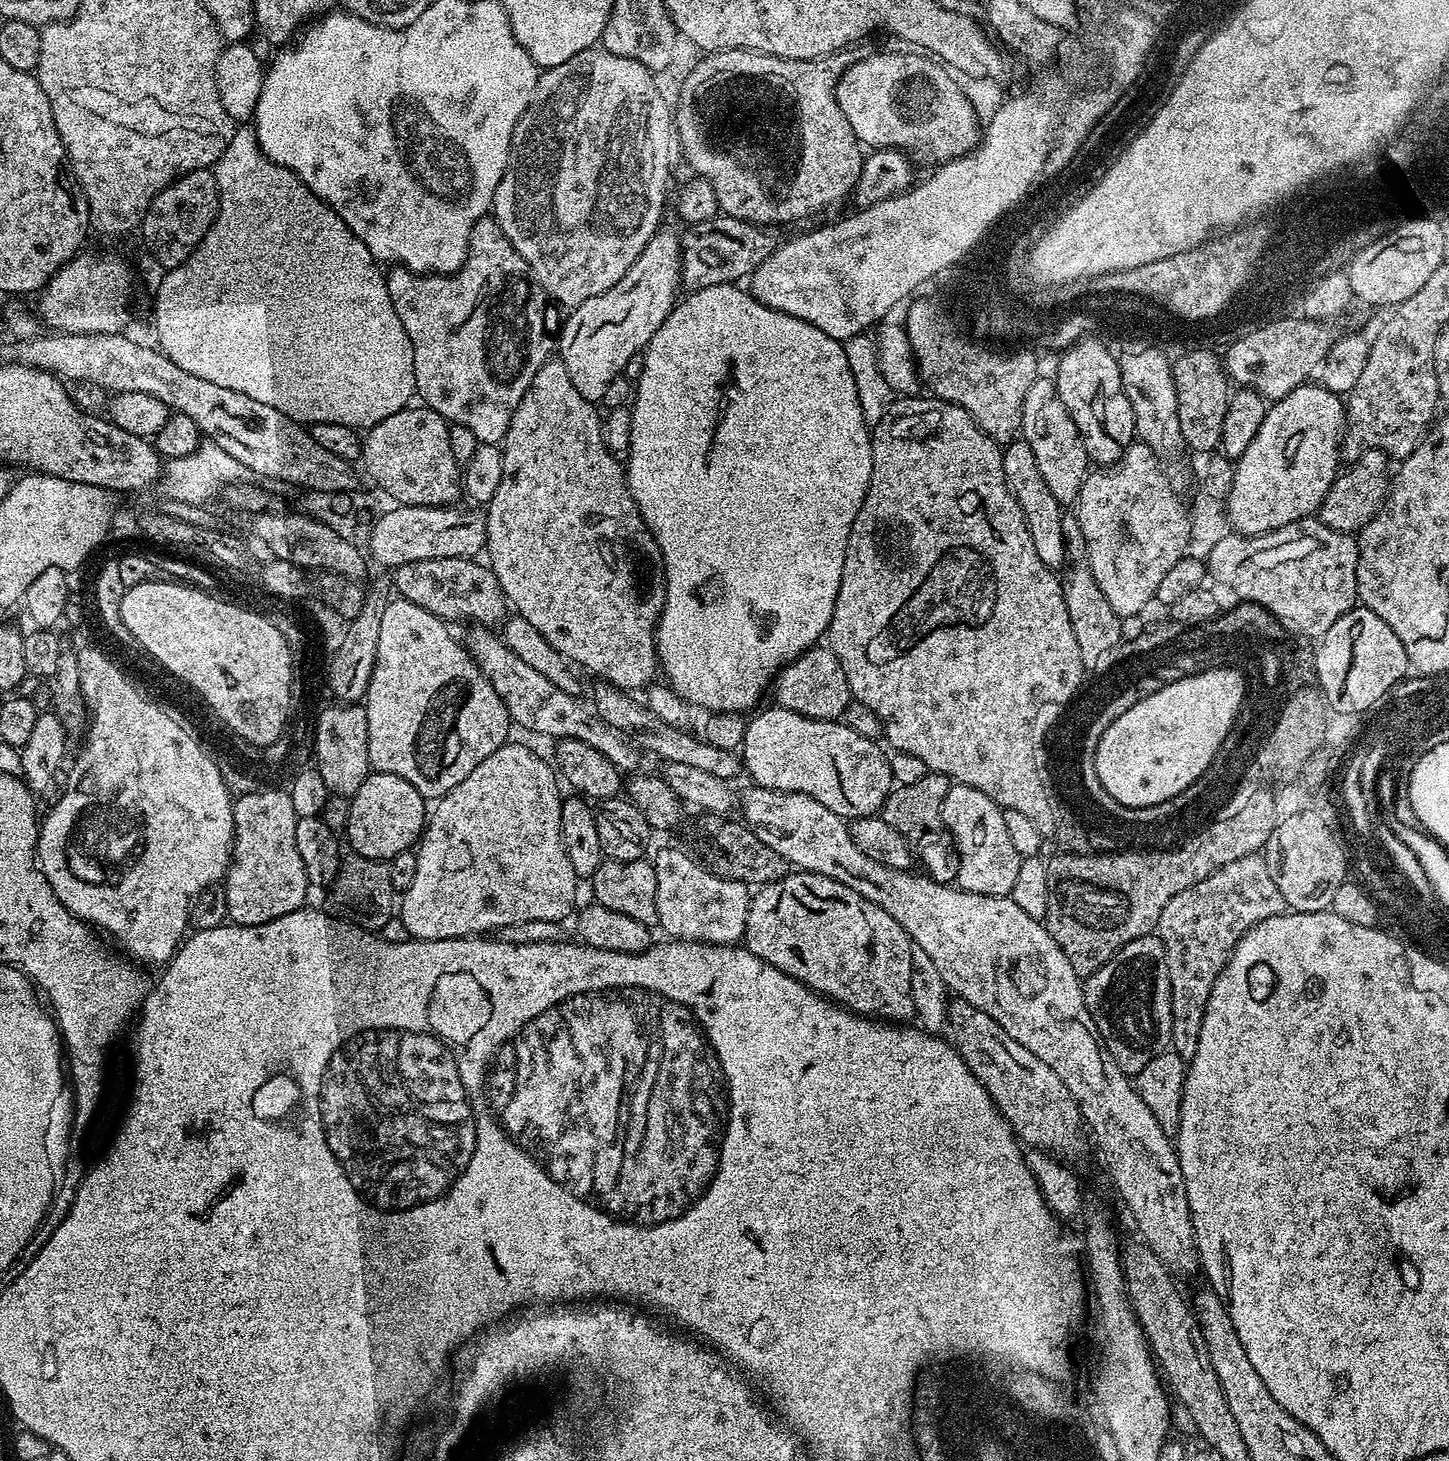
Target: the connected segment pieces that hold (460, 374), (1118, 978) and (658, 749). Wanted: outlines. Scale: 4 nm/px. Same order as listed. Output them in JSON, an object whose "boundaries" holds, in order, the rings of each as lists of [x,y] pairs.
{"boundaries":[[[[485,218],[479,220],[474,226],[468,239],[468,256],[464,259],[464,265],[456,273],[438,276],[412,272],[409,268],[396,266],[387,273],[386,279],[390,302],[394,302],[394,310],[398,310],[398,318],[402,318],[402,326],[406,326],[406,334],[410,334],[410,346],[414,346],[414,378],[419,399],[424,399],[421,401],[427,407],[436,411],[448,422],[466,426],[470,430],[470,434],[476,436],[479,443],[499,445],[510,426],[510,418],[514,414],[518,402],[522,402],[530,382],[534,382],[534,374],[538,374],[540,367],[550,358],[548,344],[544,341],[544,311],[547,310],[548,304],[550,305],[550,300],[544,287],[536,281],[536,275],[532,273],[530,266],[522,258],[522,254],[518,254],[514,250],[514,246],[506,238],[506,234],[502,234],[502,230],[496,225],[495,219]]],[[[1159,935],[1134,938],[1134,942],[1122,946],[1093,976],[1083,981],[1082,987],[1103,1047],[1125,1076],[1135,1078],[1150,1058],[1171,1045],[1170,978],[1166,950]]],[[[607,682],[597,683],[592,696],[596,699],[594,711],[605,724],[609,724],[616,732],[623,734],[637,749],[645,753],[653,752],[661,756],[661,761],[673,764],[682,762],[686,766],[694,766],[698,770],[706,770],[706,774],[714,774],[714,778],[735,781],[735,776],[745,775],[743,759],[735,751],[718,750],[718,746],[710,746],[699,735],[691,736],[691,731],[675,728],[667,722],[662,722],[654,711],[647,708],[645,701],[635,700],[628,690],[617,690]]]]}

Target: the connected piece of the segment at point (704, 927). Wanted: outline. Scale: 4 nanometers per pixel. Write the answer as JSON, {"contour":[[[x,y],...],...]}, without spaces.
{"contour":[[[664,848],[651,861],[654,878],[658,882],[656,901],[658,902],[658,924],[664,927],[671,939],[695,942],[697,944],[731,944],[743,941],[746,930],[746,914],[750,899],[749,885],[742,881],[727,880],[716,876],[705,865],[691,860],[680,848]]]}

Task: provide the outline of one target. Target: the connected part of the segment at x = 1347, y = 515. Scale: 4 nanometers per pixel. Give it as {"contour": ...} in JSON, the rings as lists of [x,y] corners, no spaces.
{"contour":[[[1368,446],[1363,451],[1364,453],[1348,469],[1345,467],[1337,475],[1319,506],[1318,518],[1335,532],[1359,533],[1360,529],[1366,526],[1366,522],[1370,522],[1370,518],[1374,518],[1376,511],[1384,505],[1384,497],[1388,495],[1390,487],[1388,453],[1380,446]]]}

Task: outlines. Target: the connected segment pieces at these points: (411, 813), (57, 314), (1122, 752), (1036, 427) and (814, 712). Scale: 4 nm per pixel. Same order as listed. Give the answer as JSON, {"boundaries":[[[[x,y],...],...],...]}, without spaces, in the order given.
{"boundaries":[[[[375,770],[369,771],[368,777],[358,786],[358,790],[350,798],[350,814],[346,829],[346,844],[353,853],[371,860],[387,862],[398,854],[409,851],[419,841],[426,823],[426,800],[406,778],[398,778],[398,774],[386,774]]],[[[87,252],[73,256],[47,280],[38,296],[39,319],[45,329],[56,334],[124,332],[132,316],[132,276],[128,264],[120,256]]],[[[1236,666],[1206,669],[1204,672],[1186,676],[1180,681],[1170,682],[1145,700],[1130,706],[1102,734],[1096,752],[1096,768],[1099,784],[1118,802],[1128,807],[1148,807],[1166,802],[1192,784],[1192,776],[1208,764],[1208,756],[1220,744],[1236,704],[1240,704],[1240,671]]],[[[1037,375],[1034,386],[1026,393],[1026,402],[1022,402],[1022,438],[1034,450],[1034,458],[1038,462],[1038,470],[1042,470],[1042,478],[1046,478],[1046,486],[1050,486],[1050,494],[1058,498],[1062,506],[1075,505],[1090,471],[1088,451],[1080,437],[1078,426],[1074,426],[1074,418],[1070,418],[1070,410],[1062,406],[1062,398],[1056,389],[1055,379]]],[[[813,646],[784,665],[775,677],[774,692],[775,688],[775,703],[779,707],[815,720],[840,720],[848,705],[853,703],[846,674],[836,655],[827,646]]]]}

